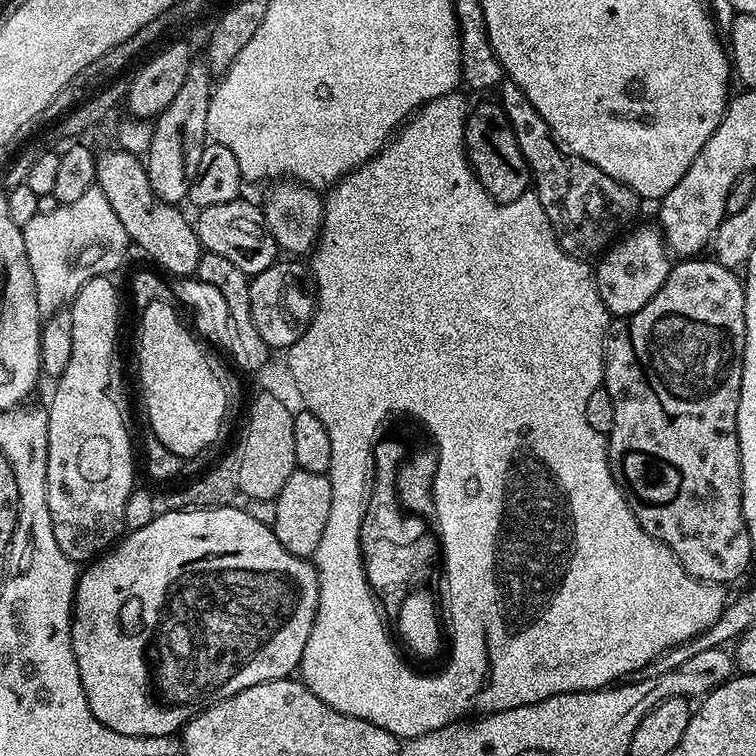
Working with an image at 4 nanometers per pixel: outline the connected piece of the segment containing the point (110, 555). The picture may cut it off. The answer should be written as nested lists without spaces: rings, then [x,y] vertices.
[[[240,506],[159,513],[150,522],[150,526],[128,532],[119,543],[99,558],[93,559],[85,568],[88,569],[85,572],[83,569],[76,581],[76,598],[72,609],[72,649],[94,718],[98,718],[102,726],[118,730],[118,734],[170,736],[179,733],[198,713],[250,686],[291,677],[299,669],[302,650],[306,650],[320,601],[320,579],[315,563],[311,559],[287,552],[271,527],[252,518]]]

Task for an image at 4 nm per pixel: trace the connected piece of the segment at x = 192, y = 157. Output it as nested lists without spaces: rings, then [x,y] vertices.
[[[189,63],[186,78],[178,94],[174,94],[174,102],[170,102],[170,106],[166,106],[151,125],[152,138],[148,143],[146,167],[150,186],[156,191],[157,200],[163,203],[176,206],[187,201],[190,182],[194,178],[194,170],[198,170],[198,158],[202,158],[206,143],[204,127],[213,87],[214,73],[207,63]]]

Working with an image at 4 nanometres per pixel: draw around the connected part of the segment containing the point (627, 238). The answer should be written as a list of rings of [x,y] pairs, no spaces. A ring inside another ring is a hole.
[[[640,228],[621,237],[595,267],[599,297],[613,317],[629,316],[640,310],[668,277],[672,262],[667,245],[660,230],[652,228]]]

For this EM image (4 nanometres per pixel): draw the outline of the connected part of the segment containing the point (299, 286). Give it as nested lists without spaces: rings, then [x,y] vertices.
[[[280,258],[266,270],[255,273],[249,279],[250,318],[254,318],[254,330],[266,342],[269,349],[287,350],[310,326],[316,312],[316,284],[307,263],[296,258]]]

